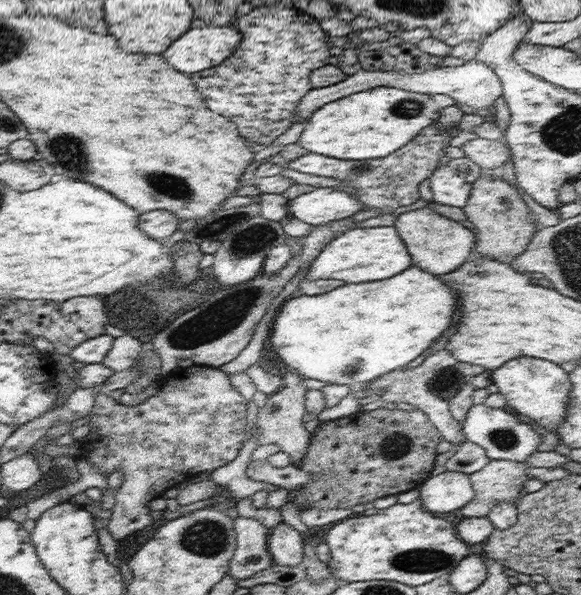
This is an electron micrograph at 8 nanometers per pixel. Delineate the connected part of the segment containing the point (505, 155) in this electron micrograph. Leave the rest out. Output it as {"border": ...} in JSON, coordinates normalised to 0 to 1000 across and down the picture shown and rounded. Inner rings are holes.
{"border":[[[819,230],[792,247],[802,266],[828,279],[830,286],[843,289],[880,266],[876,245],[861,234],[847,237]]]}

